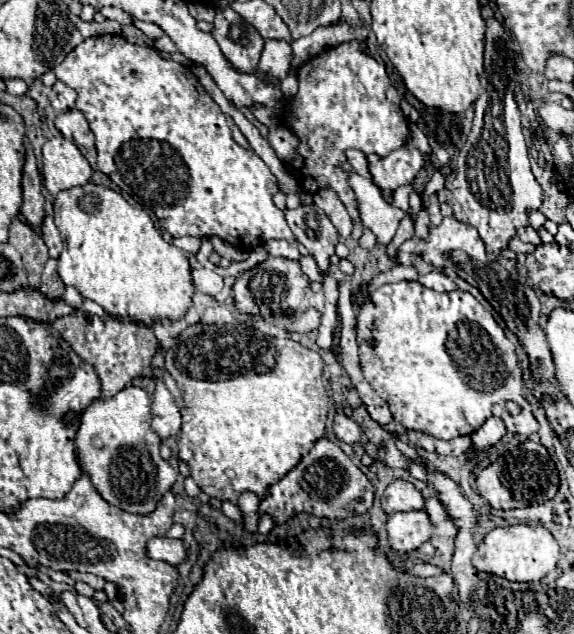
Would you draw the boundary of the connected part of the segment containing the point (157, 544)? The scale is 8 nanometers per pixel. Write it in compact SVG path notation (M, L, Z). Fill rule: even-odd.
M154 536L152 540L148 540L146 552L148 552L148 558L164 560L166 564L174 564L174 566L178 566L186 558L186 548L182 540L170 540L160 536Z

